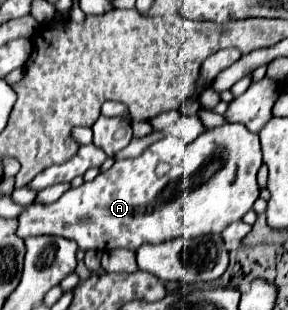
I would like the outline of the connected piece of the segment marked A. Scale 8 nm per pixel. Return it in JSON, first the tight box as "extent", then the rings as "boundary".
{"extent":[18,123,262,251],"boundary":[[[228,123],[204,131],[196,141],[184,145],[178,137],[164,137],[144,149],[142,155],[116,161],[108,171],[98,173],[90,183],[68,189],[56,203],[30,205],[18,217],[18,235],[60,235],[78,243],[80,249],[130,249],[136,251],[144,243],[164,243],[176,237],[192,239],[206,233],[222,233],[230,223],[240,221],[258,199],[256,173],[262,165],[258,135],[240,123]]]}

